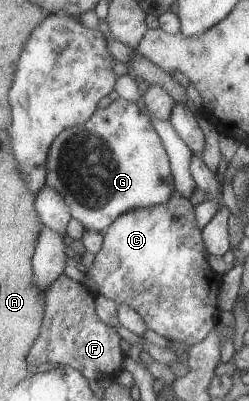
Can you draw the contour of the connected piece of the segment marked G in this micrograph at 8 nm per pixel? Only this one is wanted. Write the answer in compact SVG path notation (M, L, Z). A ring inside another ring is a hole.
M122 97L110 101L106 108L96 109L84 122L65 128L54 137L48 148L45 182L52 186L66 202L70 216L82 224L84 230L102 232L120 214L134 208L148 208L170 198L173 187L168 155L152 124L134 102Z

